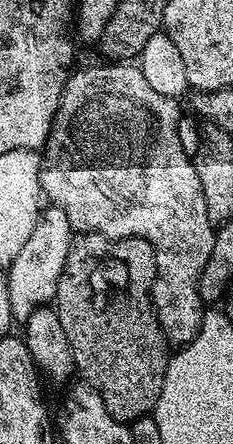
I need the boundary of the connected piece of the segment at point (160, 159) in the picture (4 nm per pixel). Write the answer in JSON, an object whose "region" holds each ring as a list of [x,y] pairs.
{"region":[[[111,61],[103,66],[107,67],[76,70],[64,85],[51,132],[41,148],[39,185],[54,206],[65,209],[72,232],[104,235],[102,238],[107,241],[142,237],[151,242],[155,250],[155,284],[151,286],[155,316],[168,344],[186,345],[197,337],[203,324],[205,304],[199,296],[199,278],[205,261],[209,261],[213,227],[203,205],[205,193],[197,169],[191,164],[180,136],[163,132],[155,120],[155,115],[177,114],[181,103],[157,93],[138,66],[130,62]]]}

